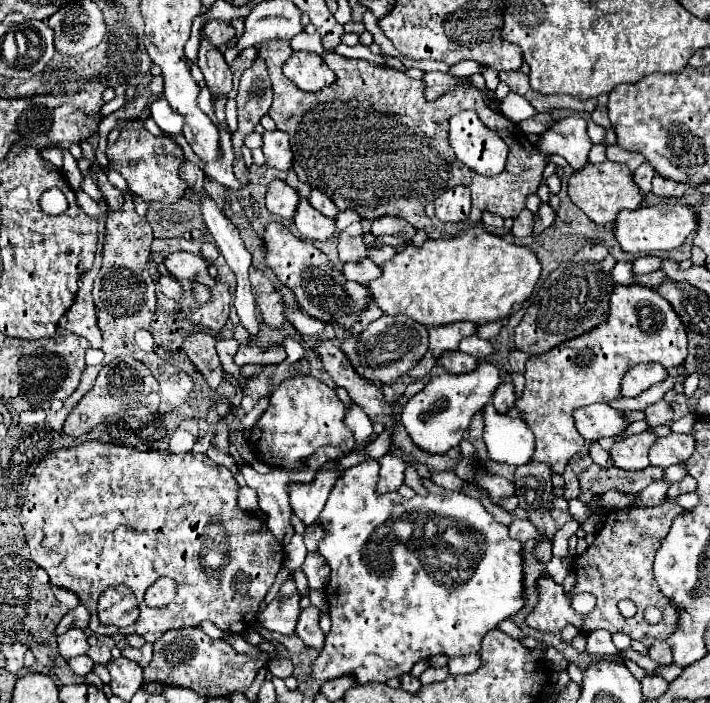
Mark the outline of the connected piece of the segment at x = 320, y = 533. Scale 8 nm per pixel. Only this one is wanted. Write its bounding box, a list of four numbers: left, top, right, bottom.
[303,524,324,551]

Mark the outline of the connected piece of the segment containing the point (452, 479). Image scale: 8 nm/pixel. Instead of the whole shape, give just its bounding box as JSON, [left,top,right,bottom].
[430,472,462,490]

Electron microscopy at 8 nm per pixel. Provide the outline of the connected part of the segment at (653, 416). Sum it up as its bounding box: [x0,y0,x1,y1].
[644,400,672,428]

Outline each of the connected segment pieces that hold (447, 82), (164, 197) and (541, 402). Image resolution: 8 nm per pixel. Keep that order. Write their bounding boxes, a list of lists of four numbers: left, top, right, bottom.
[[424,72,462,100],[106,124,186,204],[516,286,688,474]]

